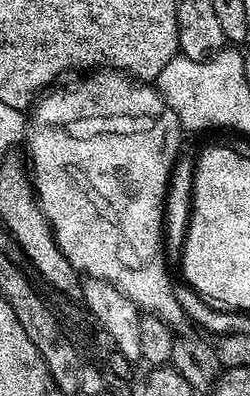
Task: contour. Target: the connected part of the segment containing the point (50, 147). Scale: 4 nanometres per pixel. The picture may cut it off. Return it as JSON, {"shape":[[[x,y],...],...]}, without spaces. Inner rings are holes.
{"shape":[[[97,68],[74,78],[77,78],[74,82],[62,81],[60,84],[54,85],[48,92],[42,93],[32,107],[27,118],[27,143],[29,142],[27,170],[31,175],[37,203],[41,206],[42,214],[50,226],[53,240],[58,245],[59,252],[82,275],[101,278],[114,286],[117,282],[125,282],[125,278],[129,278],[129,274],[133,274],[133,270],[161,270],[161,260],[166,257],[165,197],[173,175],[173,165],[177,163],[178,157],[182,153],[181,134],[183,135],[183,127],[177,118],[177,113],[165,103],[165,98],[156,85],[146,84],[144,81],[129,77],[122,71],[108,68]]]}

